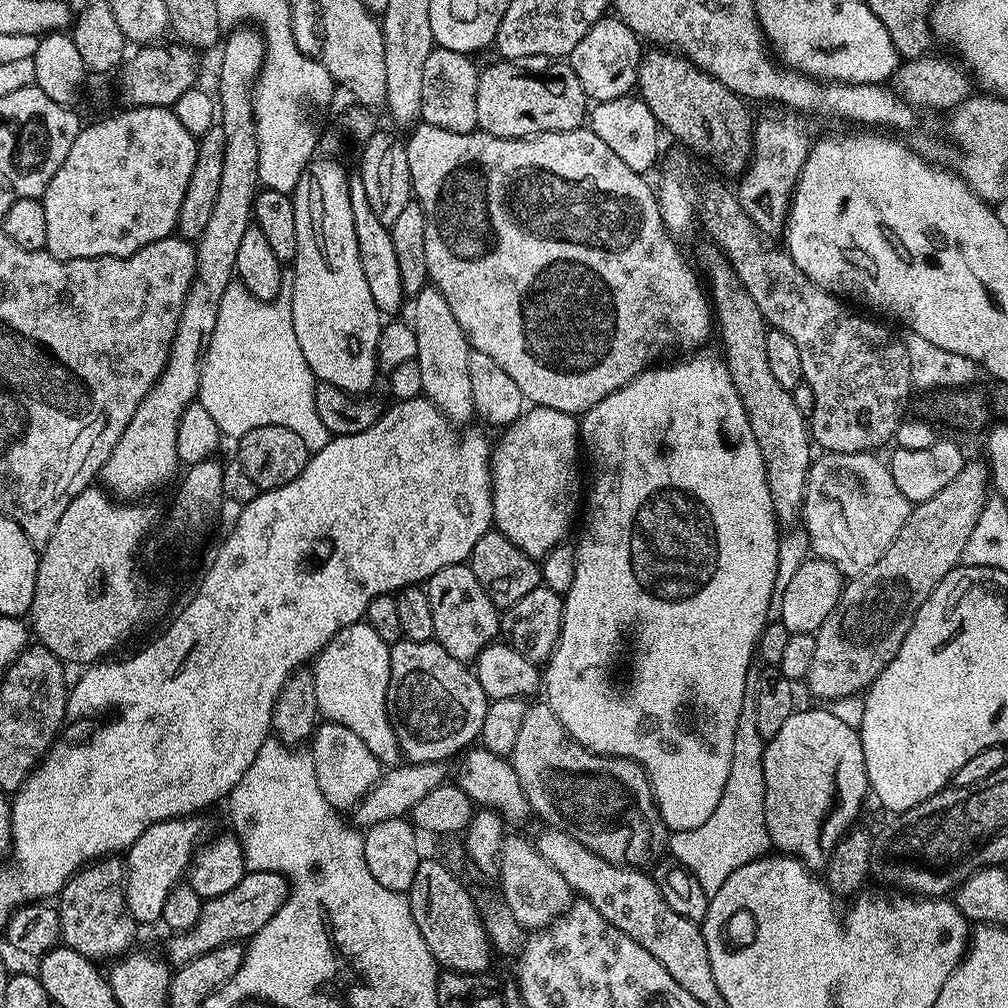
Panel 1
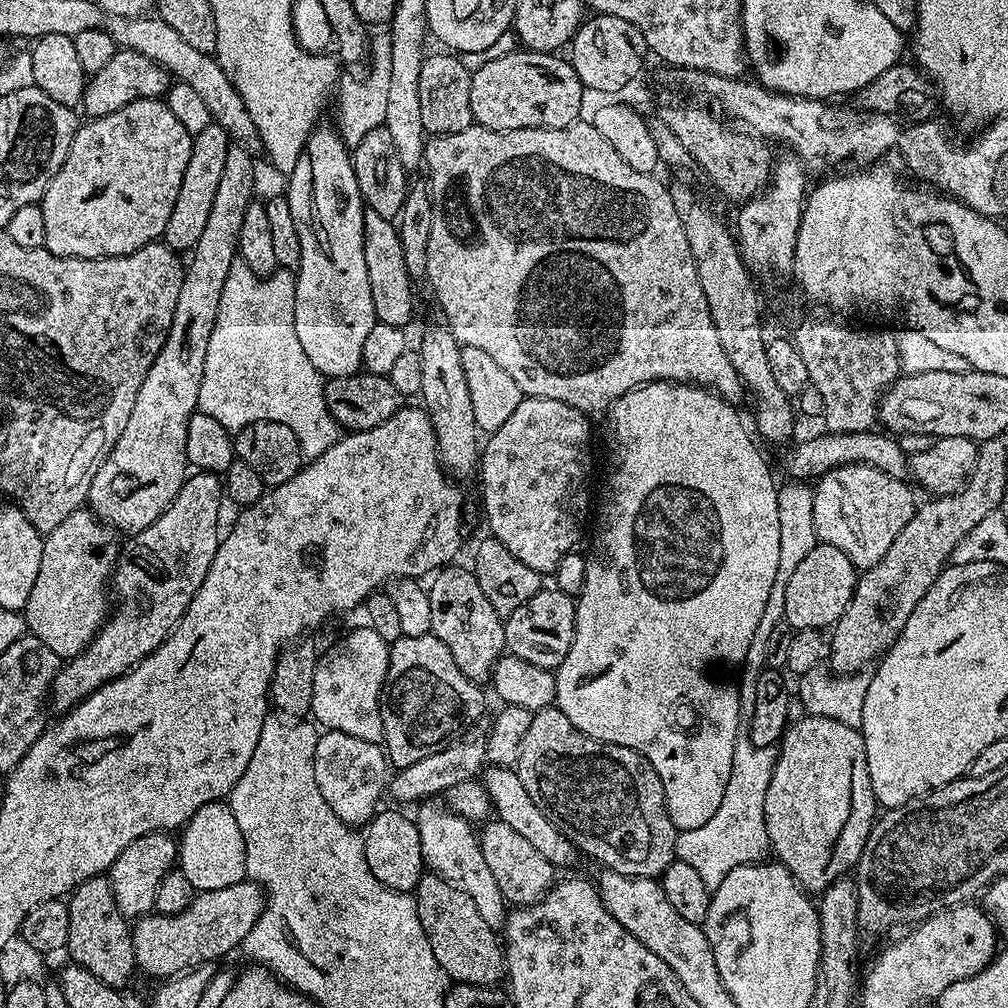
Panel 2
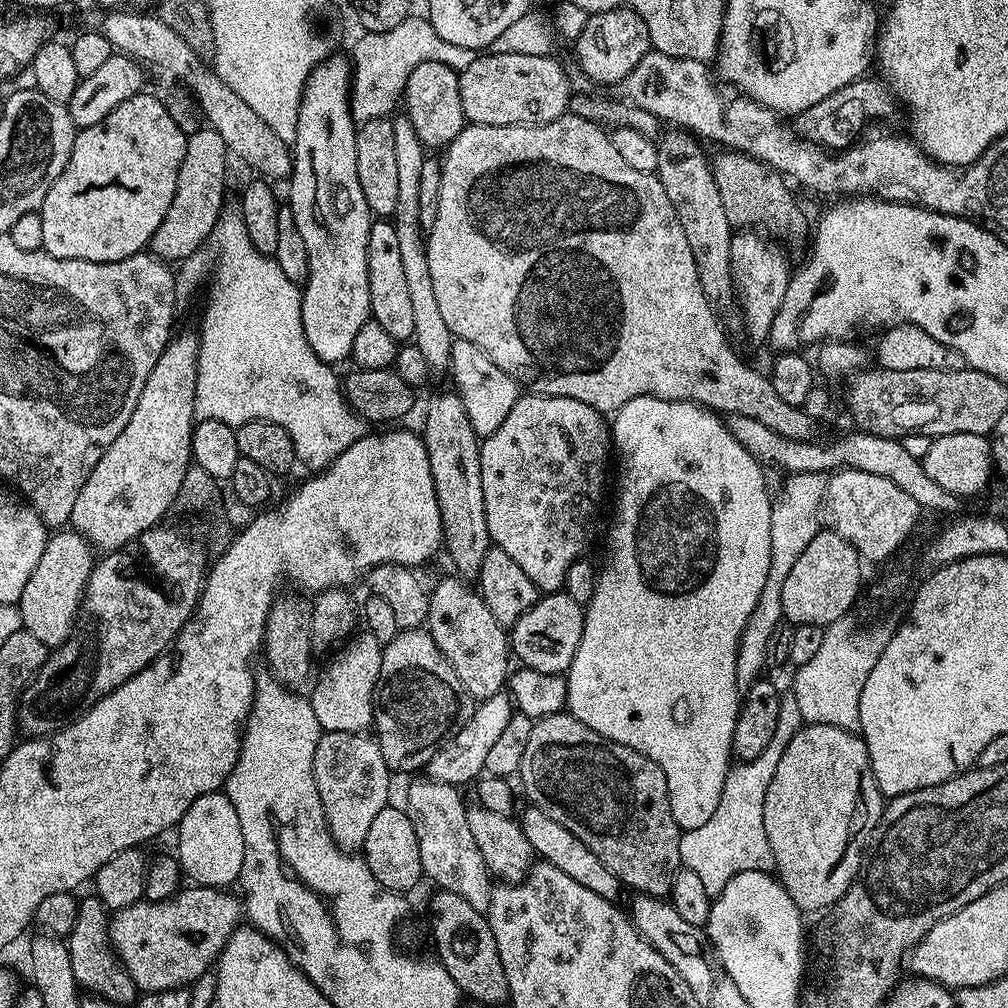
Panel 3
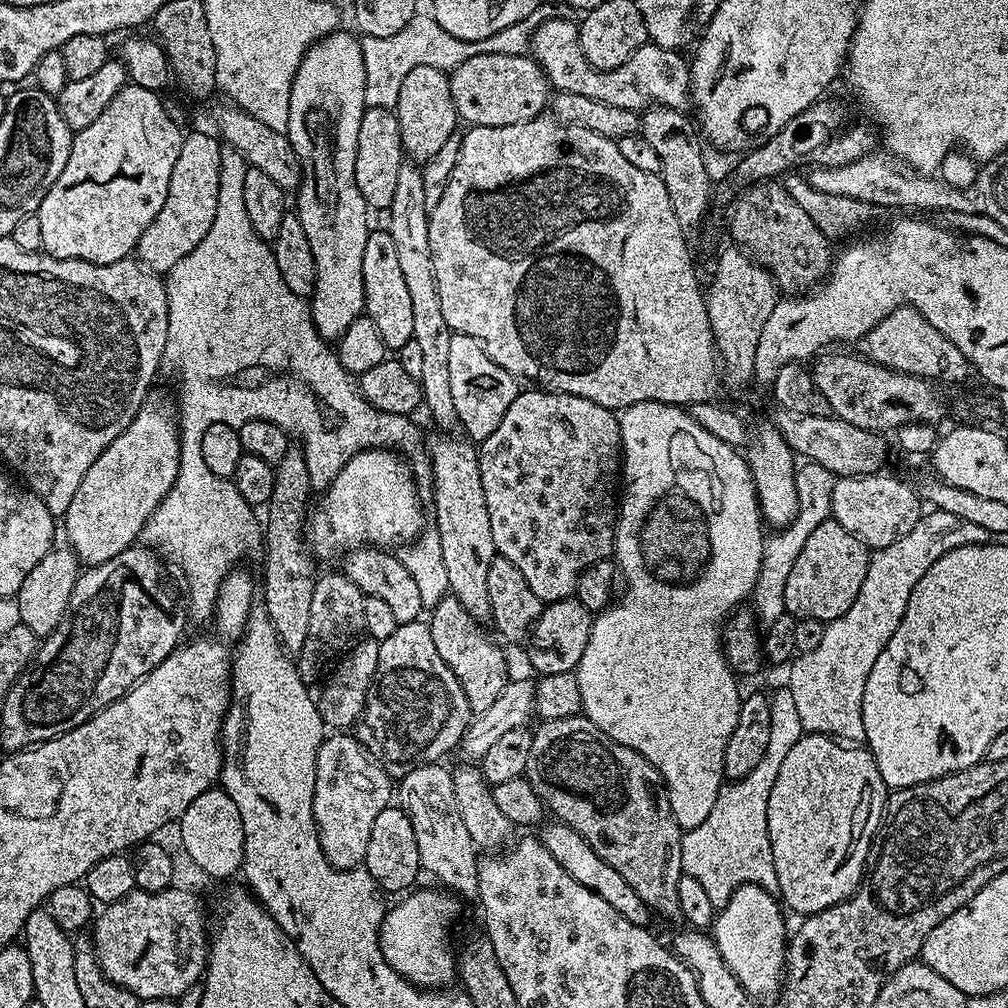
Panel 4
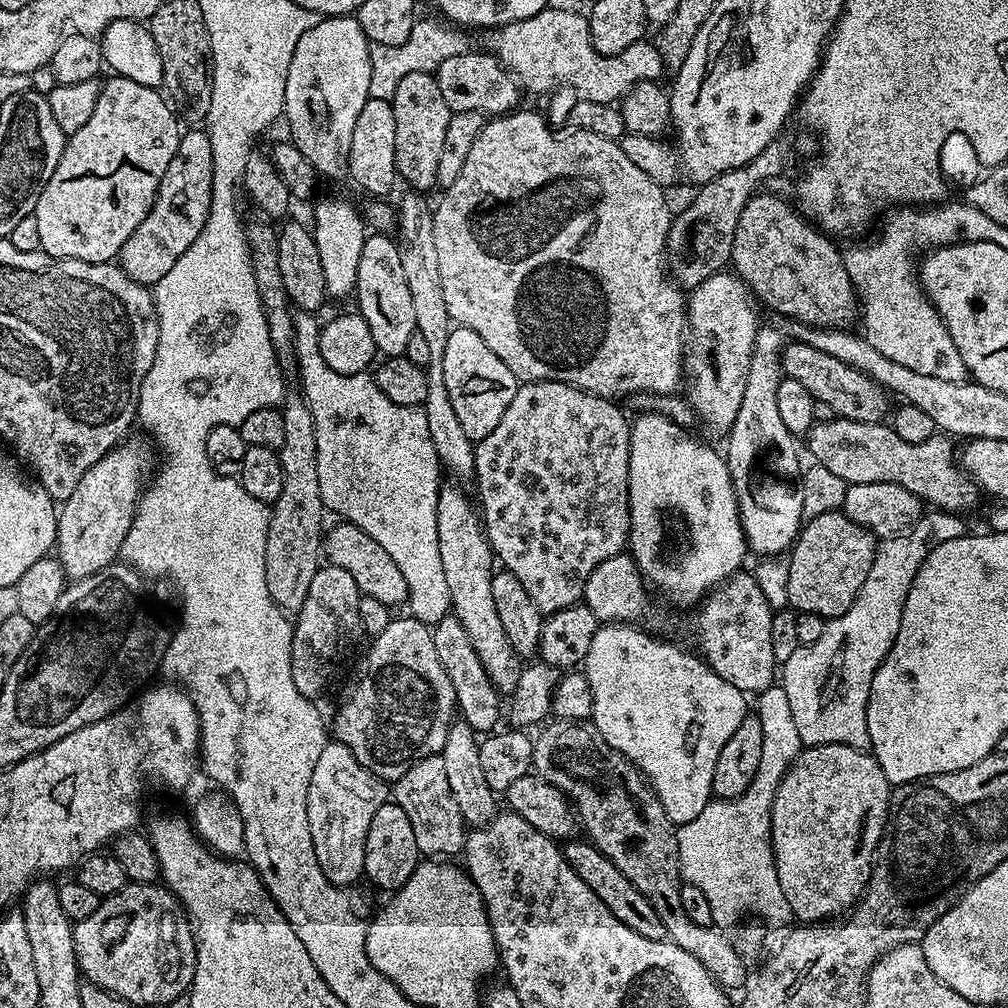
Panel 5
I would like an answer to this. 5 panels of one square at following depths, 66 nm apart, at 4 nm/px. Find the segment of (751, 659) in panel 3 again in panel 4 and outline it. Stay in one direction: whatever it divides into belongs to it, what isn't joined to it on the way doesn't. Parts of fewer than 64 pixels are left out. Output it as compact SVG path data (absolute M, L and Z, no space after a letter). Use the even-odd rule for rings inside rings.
M805 461L796 471L795 489L798 491L798 510L795 518L787 527L777 529L766 539L763 548L762 564L759 566L758 578L752 590L751 601L757 619L766 625L780 618L785 612L785 590L790 578L794 559L798 558L803 543L810 538L811 531L831 517L833 490L838 479L832 471L812 461Z

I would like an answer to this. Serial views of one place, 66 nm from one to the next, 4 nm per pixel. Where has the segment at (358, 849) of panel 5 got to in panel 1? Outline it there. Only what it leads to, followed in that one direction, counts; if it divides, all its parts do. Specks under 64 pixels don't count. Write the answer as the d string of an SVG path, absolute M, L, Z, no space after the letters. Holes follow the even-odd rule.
M321 723L310 741L310 751L314 770L318 774L318 786L322 786L322 794L328 805L334 810L355 809L362 797L381 778L380 760L374 758L374 754L370 754L369 748L367 748L366 742L362 742L362 738L358 738L358 734L346 730L346 726Z

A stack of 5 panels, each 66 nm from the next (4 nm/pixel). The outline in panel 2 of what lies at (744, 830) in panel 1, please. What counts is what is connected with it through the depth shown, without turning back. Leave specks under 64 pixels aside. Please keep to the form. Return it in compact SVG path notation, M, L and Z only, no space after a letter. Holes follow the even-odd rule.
M746 734L736 737L734 762L730 766L730 778L726 782L726 794L710 822L694 830L680 832L676 838L676 859L687 862L708 889L722 886L722 878L738 866L758 864L769 855L770 845L766 834L766 790L770 786L772 771L776 765L775 747L759 748L750 742Z

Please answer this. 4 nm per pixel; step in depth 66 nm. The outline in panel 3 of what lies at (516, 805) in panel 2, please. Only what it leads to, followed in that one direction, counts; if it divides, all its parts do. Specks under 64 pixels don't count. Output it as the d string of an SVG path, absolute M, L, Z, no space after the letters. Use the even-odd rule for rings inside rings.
M531 806L525 807L525 809L525 812L518 816L518 823L522 834L526 834L526 842L530 842L533 853L543 863L562 870L562 874L566 874L568 877L574 878L574 882L586 886L586 890L590 890L590 894L598 894L613 902L619 901L620 891L622 891L620 879L605 866L602 858L598 858L598 854L594 854L594 850L590 850L590 846L586 846L586 842L581 842L576 835L570 834L570 830L566 830L566 826L554 822L554 818L550 818L550 814L542 814L542 810Z

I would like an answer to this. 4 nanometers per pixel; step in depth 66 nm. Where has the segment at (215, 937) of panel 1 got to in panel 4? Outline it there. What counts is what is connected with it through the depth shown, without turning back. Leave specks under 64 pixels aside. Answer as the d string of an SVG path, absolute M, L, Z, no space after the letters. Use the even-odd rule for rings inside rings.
M173 886L161 892L133 890L113 904L103 905L90 932L92 947L110 982L130 990L142 1000L176 1000L183 992L201 983L208 967L209 929L204 929L204 904L192 892Z

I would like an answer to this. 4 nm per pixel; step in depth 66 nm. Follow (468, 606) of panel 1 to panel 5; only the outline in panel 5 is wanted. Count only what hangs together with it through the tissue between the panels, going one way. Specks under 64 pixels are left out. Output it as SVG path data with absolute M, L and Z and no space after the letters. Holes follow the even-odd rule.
M451 614L443 616L439 622L431 625L431 629L438 662L442 662L442 670L446 670L446 675L450 677L450 686L454 686L459 719L465 720L478 734L491 733L497 727L496 722L502 718L502 696L490 682L482 662L478 662L478 654L474 652L470 634L466 634L462 622Z

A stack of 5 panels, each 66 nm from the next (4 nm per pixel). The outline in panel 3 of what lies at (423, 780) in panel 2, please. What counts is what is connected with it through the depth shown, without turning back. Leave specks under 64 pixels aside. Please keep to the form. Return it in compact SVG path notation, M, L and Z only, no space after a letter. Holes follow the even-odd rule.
M507 691L479 701L472 709L470 722L466 722L466 726L462 726L462 730L458 730L458 734L449 738L440 747L438 754L430 758L426 769L427 779L457 786L465 786L464 784L468 783L471 785L484 772L488 752L494 746L495 740L502 735L502 730L506 730L506 722L510 722L513 715L514 705Z

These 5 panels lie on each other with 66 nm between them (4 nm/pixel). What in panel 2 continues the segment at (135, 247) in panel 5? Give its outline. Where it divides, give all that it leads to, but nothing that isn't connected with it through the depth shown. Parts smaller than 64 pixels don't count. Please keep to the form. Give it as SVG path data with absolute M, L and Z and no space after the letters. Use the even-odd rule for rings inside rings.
M215 122L192 137L190 162L186 162L182 190L178 190L178 202L174 202L170 222L166 222L166 230L162 237L163 243L174 249L177 254L191 253L196 247L198 238L202 238L202 230L206 230L206 222L210 219L210 206L218 190L218 181L222 178L222 169L226 166L226 150L229 146L226 130L222 130L222 126L218 126Z

